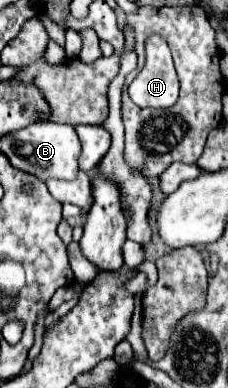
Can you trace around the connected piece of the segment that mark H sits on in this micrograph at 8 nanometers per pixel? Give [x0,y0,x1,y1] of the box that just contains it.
[128,34,178,108]

